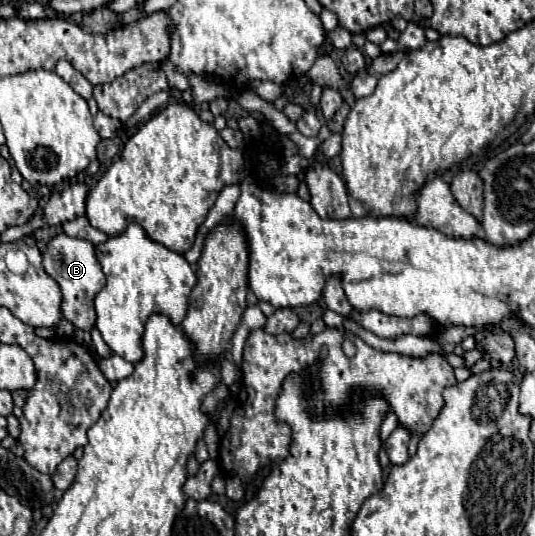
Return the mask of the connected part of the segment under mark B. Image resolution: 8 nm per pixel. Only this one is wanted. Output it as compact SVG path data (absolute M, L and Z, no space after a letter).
M55 235L43 253L43 267L45 271L59 283L63 293L63 311L67 321L71 321L77 329L91 331L95 327L95 309L93 299L101 287L105 287L105 275L101 271L101 265L95 257L95 247L89 241L73 239L63 235Z

